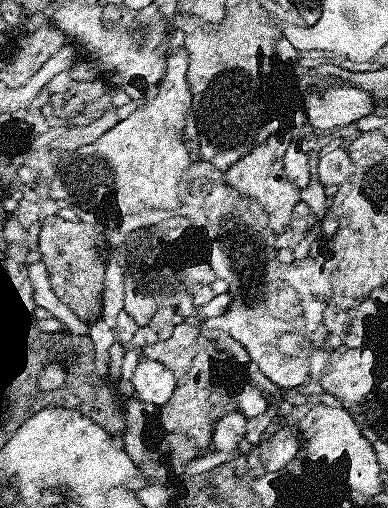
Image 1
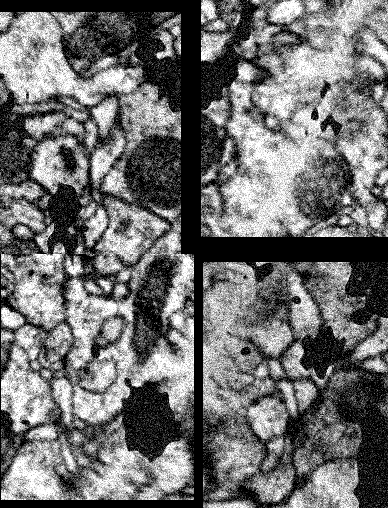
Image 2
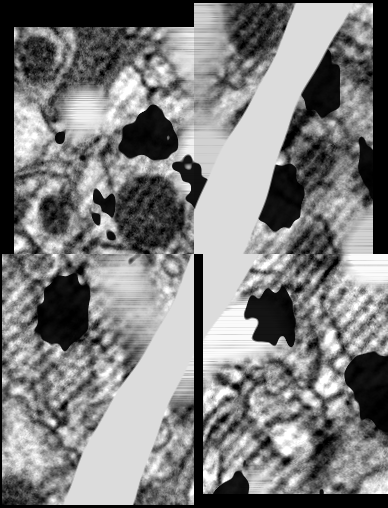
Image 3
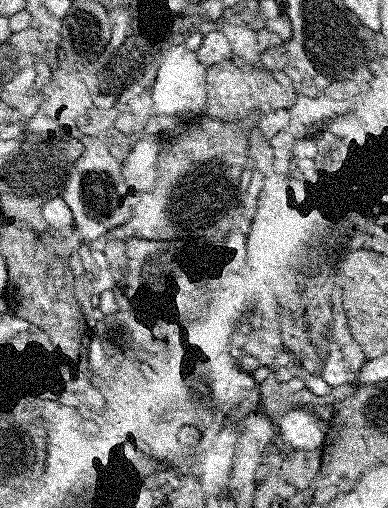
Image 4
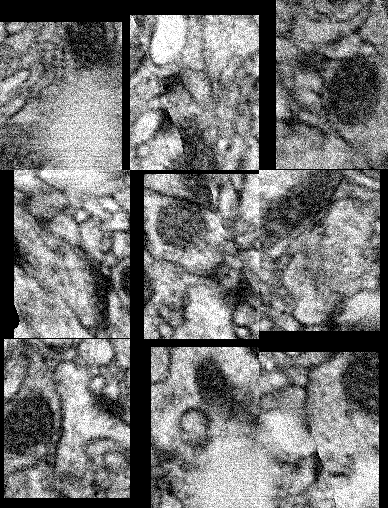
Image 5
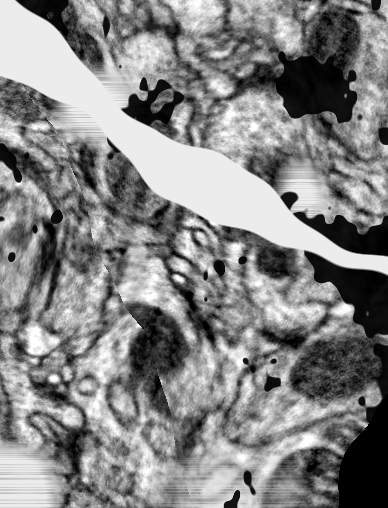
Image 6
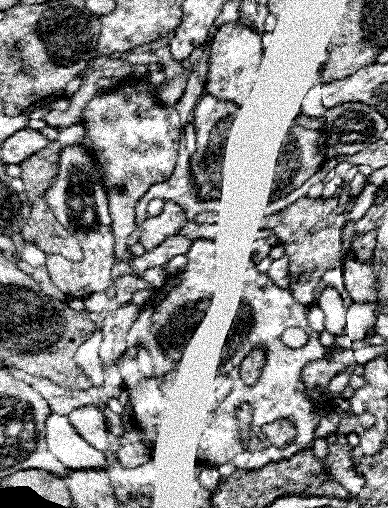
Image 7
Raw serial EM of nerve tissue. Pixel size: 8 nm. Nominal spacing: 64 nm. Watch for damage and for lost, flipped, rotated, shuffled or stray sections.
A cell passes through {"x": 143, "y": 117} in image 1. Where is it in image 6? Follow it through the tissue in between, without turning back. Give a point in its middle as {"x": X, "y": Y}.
{"x": 258, "y": 130}

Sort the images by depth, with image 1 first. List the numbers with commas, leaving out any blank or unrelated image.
1, 2, 3, 4, 5, 6, 7

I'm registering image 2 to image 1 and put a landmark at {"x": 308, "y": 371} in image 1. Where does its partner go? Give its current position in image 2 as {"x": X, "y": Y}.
{"x": 75, "y": 402}

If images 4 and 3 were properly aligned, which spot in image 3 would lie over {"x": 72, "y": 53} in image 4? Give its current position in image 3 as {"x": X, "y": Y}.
{"x": 26, "y": 82}

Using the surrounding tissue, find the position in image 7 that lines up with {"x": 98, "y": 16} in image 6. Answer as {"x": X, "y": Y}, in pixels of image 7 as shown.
{"x": 349, "y": 81}

